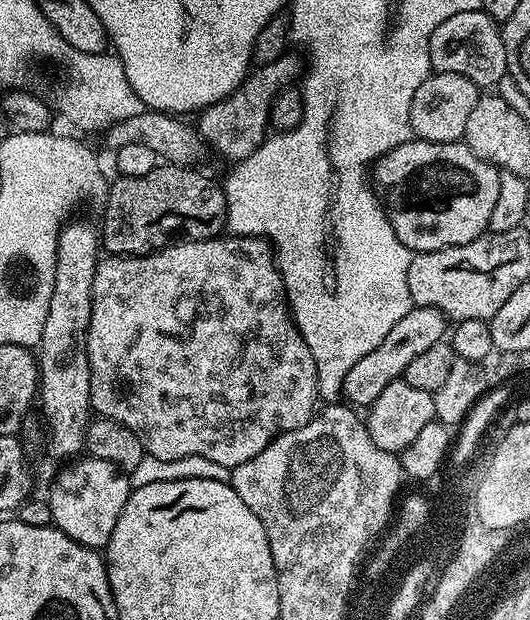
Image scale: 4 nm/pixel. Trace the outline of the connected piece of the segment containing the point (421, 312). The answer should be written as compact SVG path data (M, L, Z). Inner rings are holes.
M417 306L406 311L402 318L398 318L396 324L387 332L387 336L379 345L372 347L372 353L363 356L361 360L350 370L344 371L339 382L339 390L344 401L357 408L368 408L373 401L387 388L387 384L398 381L404 375L407 364L415 360L427 348L436 346L446 337L447 319L440 310L432 306Z

